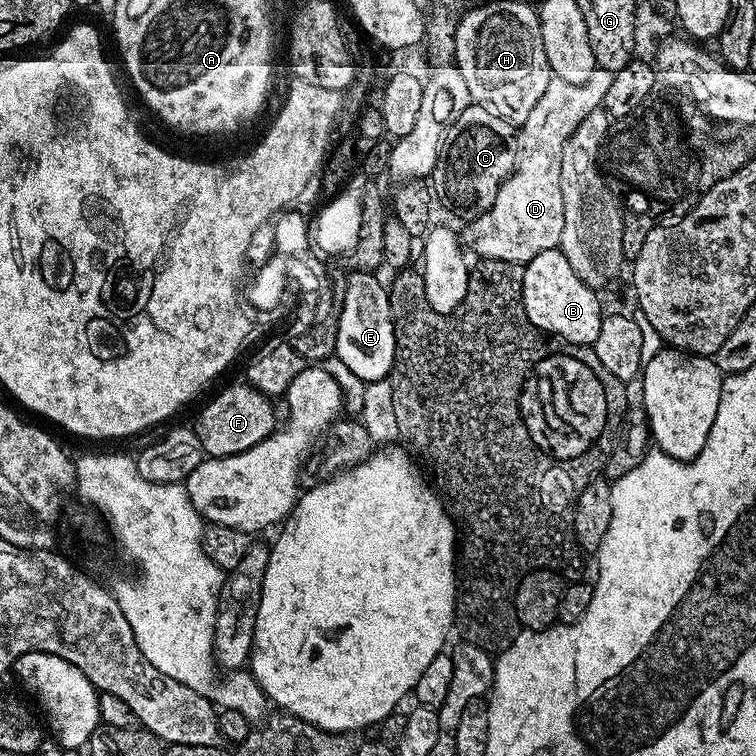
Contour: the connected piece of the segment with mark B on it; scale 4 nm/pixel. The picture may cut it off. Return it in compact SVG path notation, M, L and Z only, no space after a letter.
M559 248L542 250L538 258L534 258L528 264L524 265L524 281L522 282L522 298L526 306L526 318L534 327L552 338L559 338L561 341L569 344L578 344L581 346L595 345L600 329L602 311L600 312L600 300L597 289L591 288L588 284L574 274L574 266L566 262L566 254L562 254Z

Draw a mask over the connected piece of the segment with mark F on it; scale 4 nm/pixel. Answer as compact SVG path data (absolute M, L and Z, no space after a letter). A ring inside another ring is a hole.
M239 383L222 389L196 416L194 431L198 442L202 442L205 457L242 454L277 431L278 420L276 424L273 401L248 383Z

